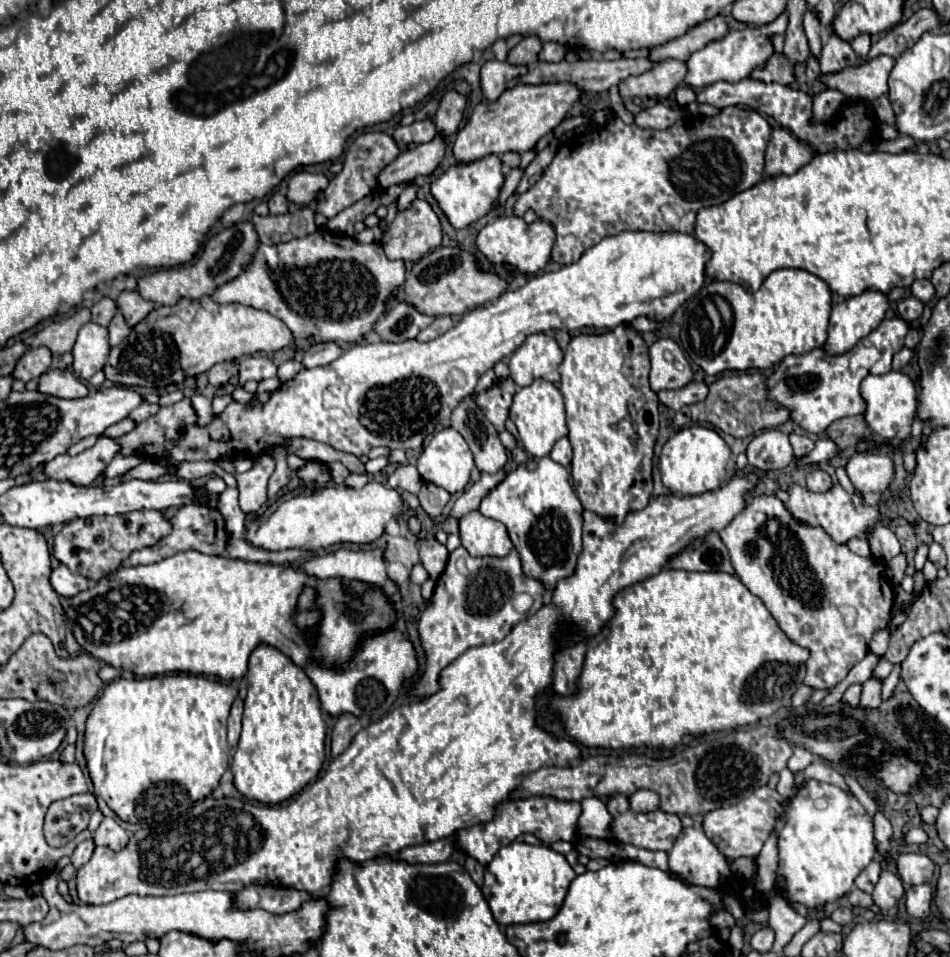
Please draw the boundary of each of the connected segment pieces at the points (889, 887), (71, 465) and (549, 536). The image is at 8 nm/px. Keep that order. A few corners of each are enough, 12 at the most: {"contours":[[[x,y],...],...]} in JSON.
{"contours":[[[880,873],[874,885],[874,903],[890,909],[904,895],[898,875]],[[100,435],[76,457],[46,463],[56,481],[88,485],[120,453],[120,443]],[[550,455],[480,503],[546,589],[576,569],[582,505]]]}

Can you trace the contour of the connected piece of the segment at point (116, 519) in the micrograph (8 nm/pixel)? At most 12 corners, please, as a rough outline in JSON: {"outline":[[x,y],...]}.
{"outline":[[164,511],[66,523],[54,557],[100,581],[172,533]]}

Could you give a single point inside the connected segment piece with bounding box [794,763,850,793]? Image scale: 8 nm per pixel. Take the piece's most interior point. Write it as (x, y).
(824, 771)

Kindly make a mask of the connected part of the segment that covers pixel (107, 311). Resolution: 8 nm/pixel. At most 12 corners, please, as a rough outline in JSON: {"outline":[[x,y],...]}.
{"outline":[[102,297],[92,305],[92,321],[108,325],[116,311],[116,301]]}

